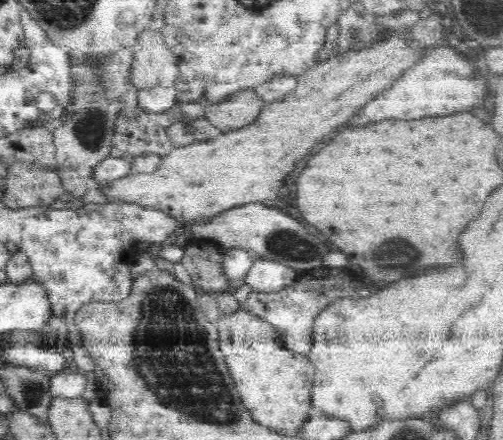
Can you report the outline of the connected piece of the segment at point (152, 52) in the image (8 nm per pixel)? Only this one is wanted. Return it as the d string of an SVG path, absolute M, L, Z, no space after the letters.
M144 32L142 36L132 47L129 70L132 84L138 90L158 84L174 85L178 67L172 49L156 32Z

